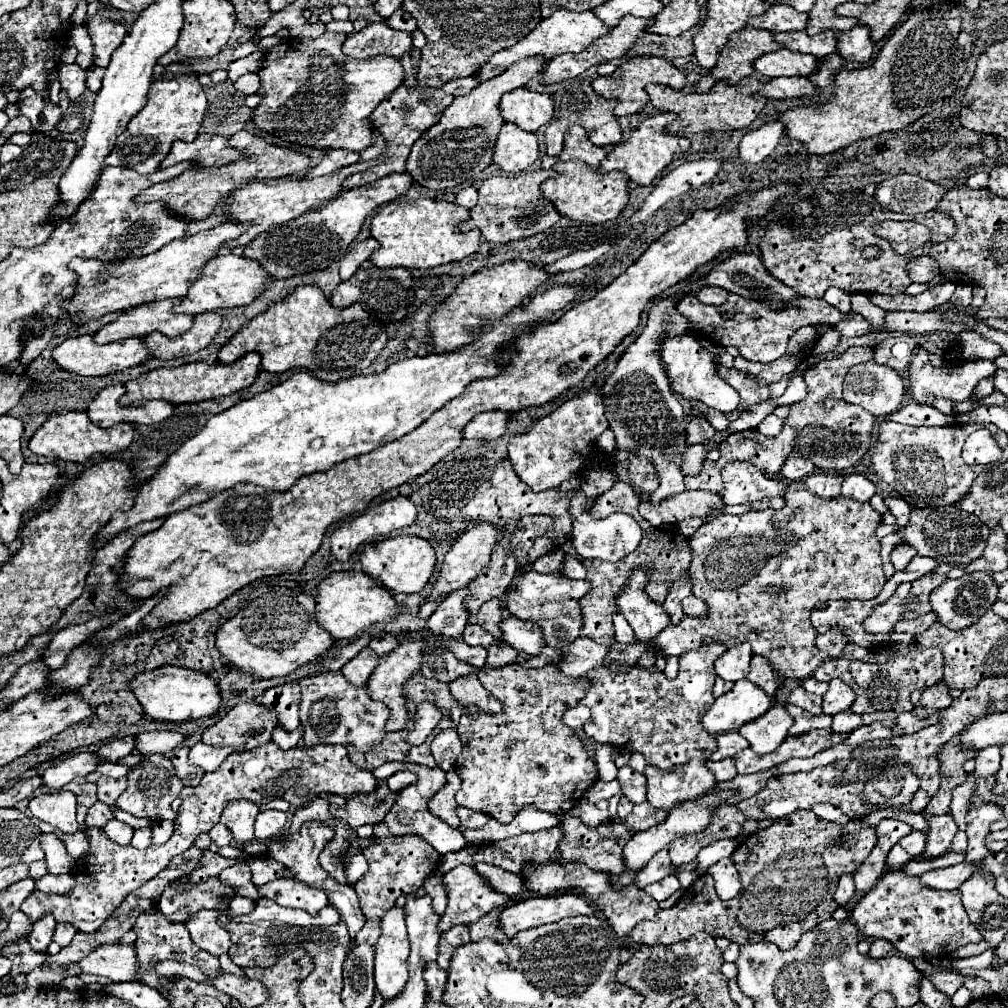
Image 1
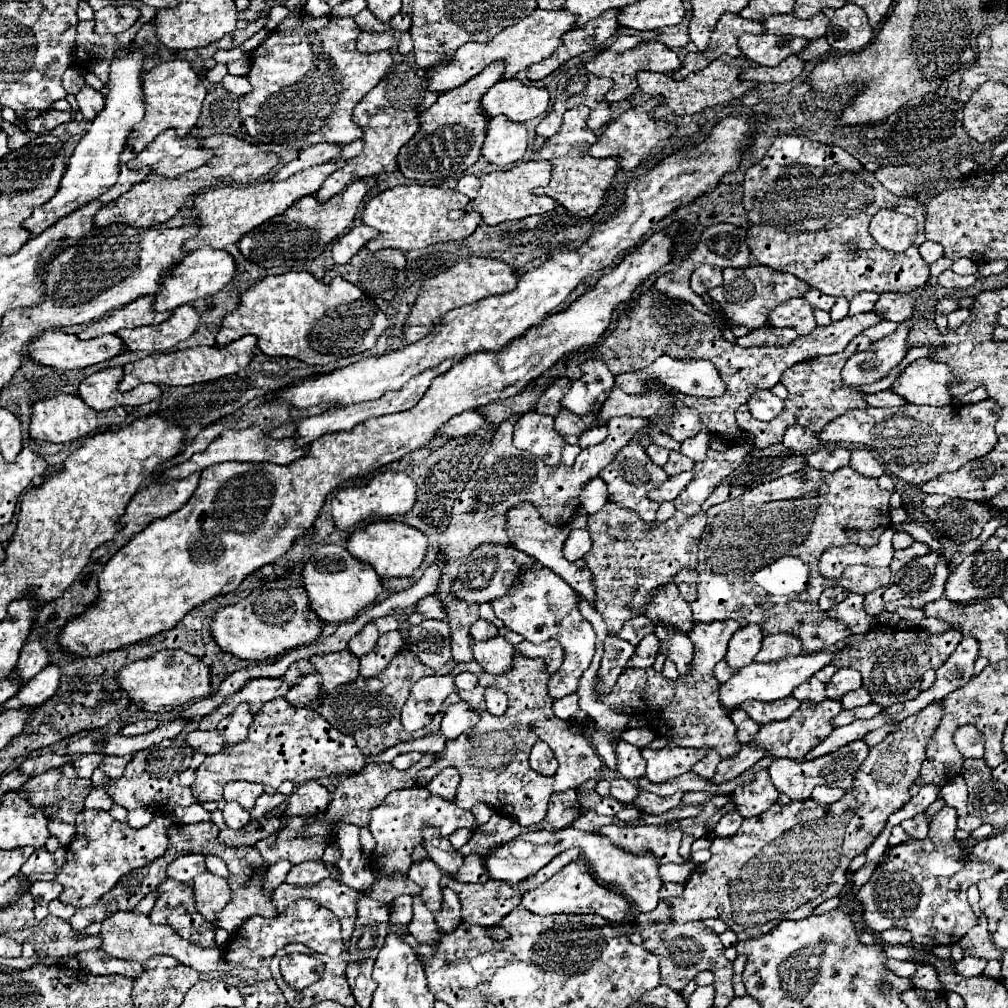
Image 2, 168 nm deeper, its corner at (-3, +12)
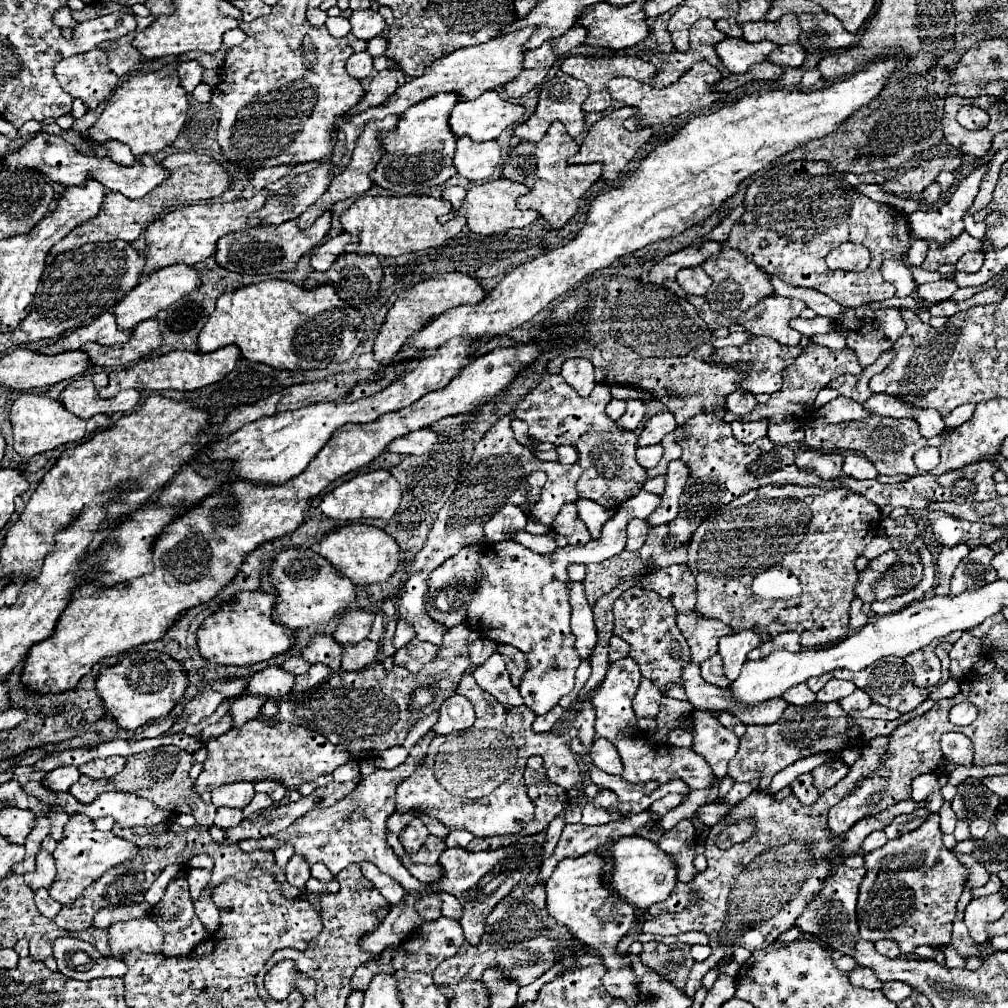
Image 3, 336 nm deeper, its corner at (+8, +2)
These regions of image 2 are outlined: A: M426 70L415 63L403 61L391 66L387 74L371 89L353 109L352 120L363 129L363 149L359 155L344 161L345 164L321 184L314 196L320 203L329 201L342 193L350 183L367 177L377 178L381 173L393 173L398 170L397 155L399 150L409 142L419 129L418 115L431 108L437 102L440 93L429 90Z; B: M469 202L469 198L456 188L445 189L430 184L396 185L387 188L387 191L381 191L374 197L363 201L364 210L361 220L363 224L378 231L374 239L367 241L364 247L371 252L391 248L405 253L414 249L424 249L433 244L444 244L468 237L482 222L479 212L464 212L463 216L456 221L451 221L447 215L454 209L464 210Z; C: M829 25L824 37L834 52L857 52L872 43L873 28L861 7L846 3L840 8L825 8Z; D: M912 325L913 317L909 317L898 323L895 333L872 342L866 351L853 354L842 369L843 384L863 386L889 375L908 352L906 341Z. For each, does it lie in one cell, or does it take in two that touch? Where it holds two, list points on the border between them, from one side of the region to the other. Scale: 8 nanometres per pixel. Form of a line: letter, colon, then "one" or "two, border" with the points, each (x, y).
A: one
B: one
C: one
D: one

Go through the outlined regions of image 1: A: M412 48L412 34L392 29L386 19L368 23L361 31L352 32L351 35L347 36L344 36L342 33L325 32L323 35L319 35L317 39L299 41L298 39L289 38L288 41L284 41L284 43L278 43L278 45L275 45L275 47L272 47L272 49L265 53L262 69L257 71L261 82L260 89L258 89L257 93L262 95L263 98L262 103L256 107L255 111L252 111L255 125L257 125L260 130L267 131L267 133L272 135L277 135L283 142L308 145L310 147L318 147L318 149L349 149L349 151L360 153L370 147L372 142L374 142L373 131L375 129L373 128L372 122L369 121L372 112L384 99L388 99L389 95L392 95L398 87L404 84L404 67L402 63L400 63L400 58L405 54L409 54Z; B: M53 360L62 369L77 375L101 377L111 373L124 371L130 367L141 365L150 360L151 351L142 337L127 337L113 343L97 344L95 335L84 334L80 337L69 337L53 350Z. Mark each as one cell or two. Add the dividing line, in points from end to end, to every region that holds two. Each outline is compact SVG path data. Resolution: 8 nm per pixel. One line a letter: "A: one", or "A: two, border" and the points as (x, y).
A: two, border (346, 36), (340, 50), (347, 56), (362, 59), (375, 54), (385, 54), (399, 58)
B: one

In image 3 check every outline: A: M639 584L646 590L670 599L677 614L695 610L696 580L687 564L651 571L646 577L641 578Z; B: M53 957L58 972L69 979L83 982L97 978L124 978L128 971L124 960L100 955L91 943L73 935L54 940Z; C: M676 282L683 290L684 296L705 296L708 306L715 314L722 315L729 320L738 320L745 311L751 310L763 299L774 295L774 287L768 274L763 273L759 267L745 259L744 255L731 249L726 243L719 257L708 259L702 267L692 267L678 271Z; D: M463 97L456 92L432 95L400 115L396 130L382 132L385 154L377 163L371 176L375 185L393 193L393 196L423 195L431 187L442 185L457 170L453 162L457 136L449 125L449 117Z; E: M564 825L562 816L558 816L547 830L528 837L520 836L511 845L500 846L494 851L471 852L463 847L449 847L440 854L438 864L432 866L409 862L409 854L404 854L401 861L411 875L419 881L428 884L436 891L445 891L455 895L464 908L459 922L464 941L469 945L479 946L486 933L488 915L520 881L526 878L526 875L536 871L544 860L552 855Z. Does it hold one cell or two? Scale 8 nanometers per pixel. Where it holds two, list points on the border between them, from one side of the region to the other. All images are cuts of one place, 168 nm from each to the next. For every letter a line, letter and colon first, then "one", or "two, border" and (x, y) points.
A: one
B: one
C: two, border (702, 267), (711, 280), (705, 296)
D: one
E: two, border (438, 864), (443, 869), (443, 877), (431, 886)

